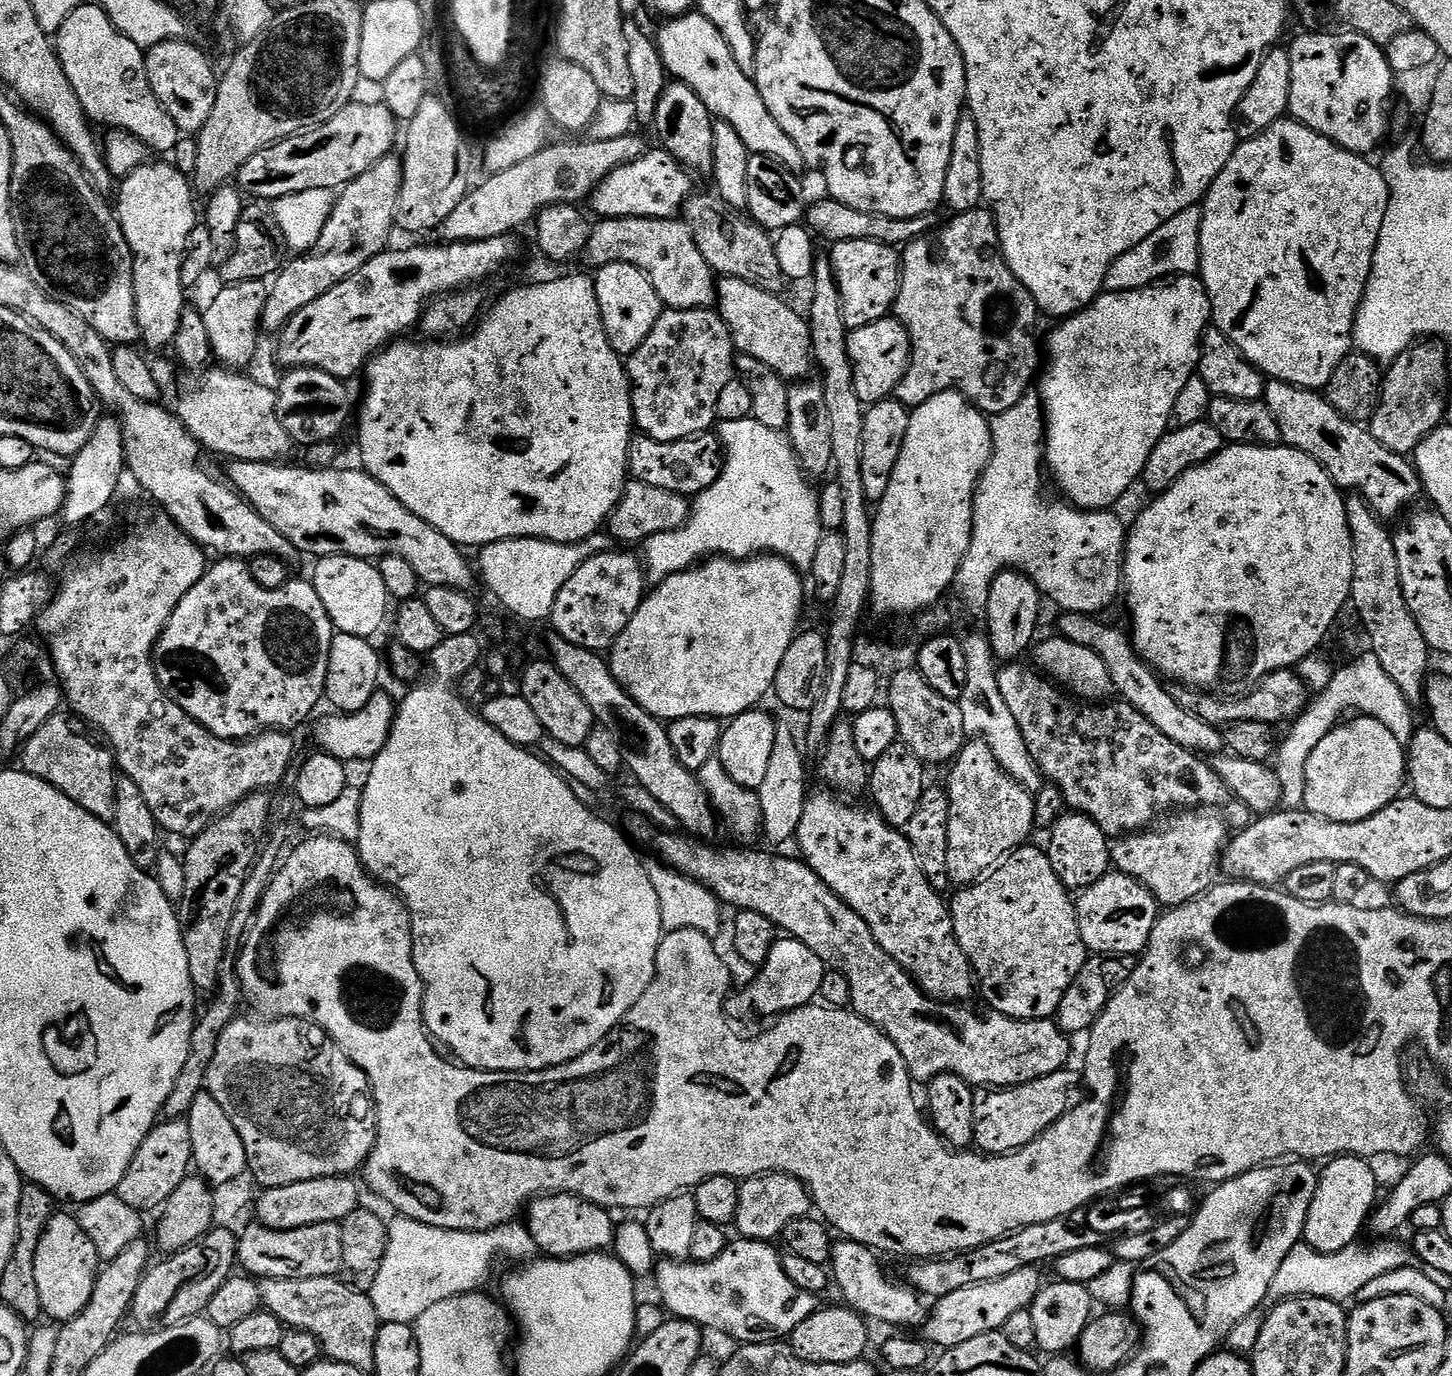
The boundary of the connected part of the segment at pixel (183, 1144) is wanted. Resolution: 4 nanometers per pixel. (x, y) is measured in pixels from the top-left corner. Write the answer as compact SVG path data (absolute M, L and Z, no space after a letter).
M165 1119L163 1122L157 1123L150 1135L142 1142L142 1146L138 1146L122 1182L116 1187L115 1195L120 1196L122 1202L126 1202L126 1206L130 1206L138 1213L147 1214L147 1212L152 1211L155 1213L157 1210L163 1209L174 1194L174 1190L178 1190L178 1186L182 1186L182 1182L188 1179L193 1168L194 1143L191 1140L190 1126L187 1119Z

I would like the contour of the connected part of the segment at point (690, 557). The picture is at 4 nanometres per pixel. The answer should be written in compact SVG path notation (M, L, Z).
M755 418L746 420L725 420L719 425L718 435L724 442L726 455L724 457L724 472L718 478L718 482L714 482L714 486L710 486L706 491L701 492L699 496L695 497L694 507L691 509L688 520L673 532L659 532L654 534L648 540L643 541L642 551L643 559L646 561L646 568L649 573L652 572L656 578L663 578L665 576L673 576L679 572L685 572L686 569L699 565L701 562L715 558L717 556L727 556L733 560L743 560L745 558L755 558L761 554L775 554L783 556L787 560L791 560L797 568L801 570L811 569L814 562L814 556L818 550L818 542L822 535L822 525L820 523L820 501L818 499L817 489L812 489L808 482L809 477L801 469L799 460L794 453L789 437L783 431L764 426L762 422L758 422Z

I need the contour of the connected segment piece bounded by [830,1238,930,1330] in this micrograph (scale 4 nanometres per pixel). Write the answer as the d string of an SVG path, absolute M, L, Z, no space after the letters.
M847 1238L835 1241L834 1255L830 1260L830 1272L834 1277L834 1284L840 1287L844 1295L843 1303L847 1307L859 1312L869 1321L877 1320L880 1324L897 1324L897 1329L912 1330L915 1326L923 1325L930 1315L930 1304L922 1298L911 1284L903 1279L895 1280L888 1276L886 1269L880 1265L881 1257L871 1248Z

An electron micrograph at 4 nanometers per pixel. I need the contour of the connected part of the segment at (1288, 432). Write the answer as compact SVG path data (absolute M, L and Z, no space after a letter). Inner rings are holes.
M1269 379L1266 403L1280 427L1280 439L1287 447L1313 456L1331 476L1336 487L1361 496L1381 518L1396 516L1407 504L1422 496L1420 473L1408 456L1386 450L1363 423L1347 420L1319 391L1295 388L1281 380Z

